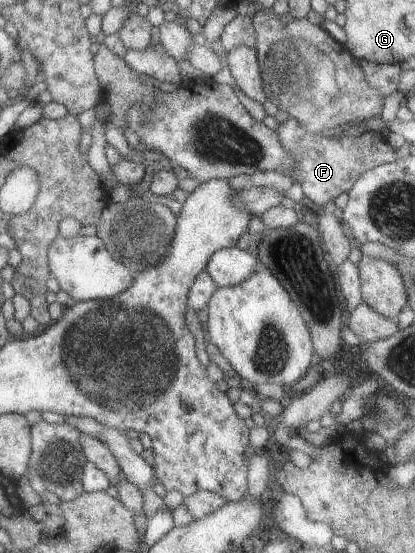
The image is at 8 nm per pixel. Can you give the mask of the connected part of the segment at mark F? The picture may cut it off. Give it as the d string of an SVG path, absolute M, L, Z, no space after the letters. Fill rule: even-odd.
M293 118L278 124L274 130L280 146L292 156L293 168L286 176L300 185L303 196L319 208L342 193L347 193L360 174L375 166L396 160L395 149L388 145L380 132L363 132L356 136L333 138L323 134L306 132Z

